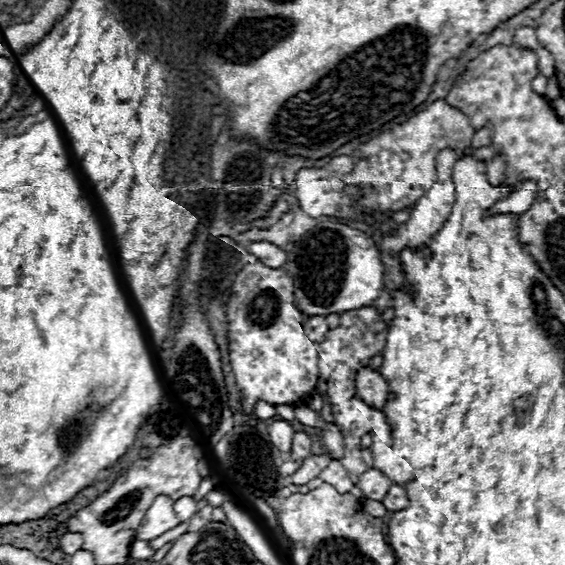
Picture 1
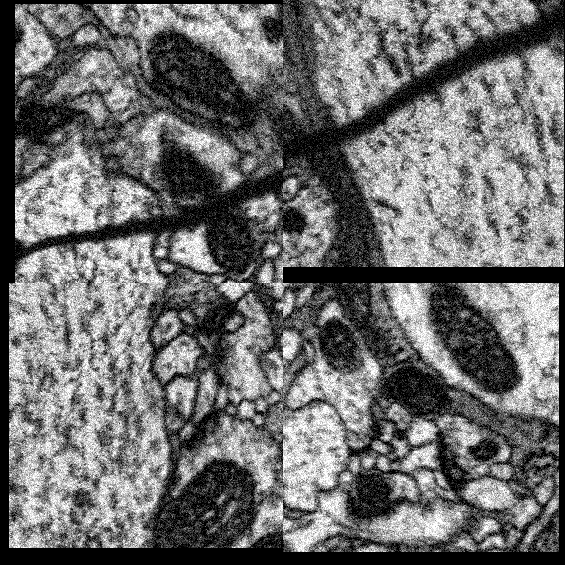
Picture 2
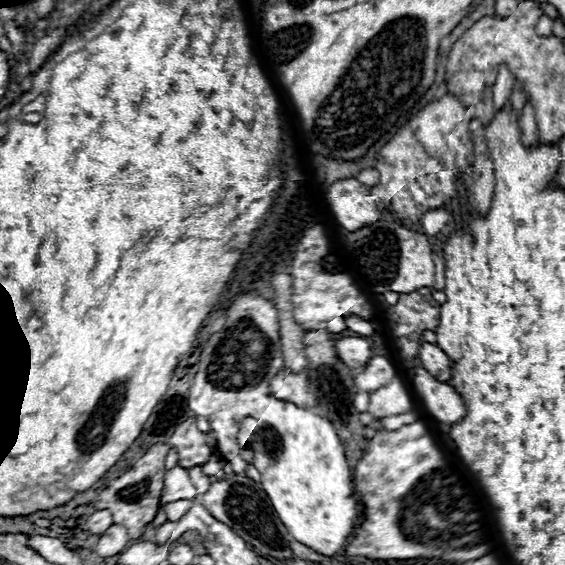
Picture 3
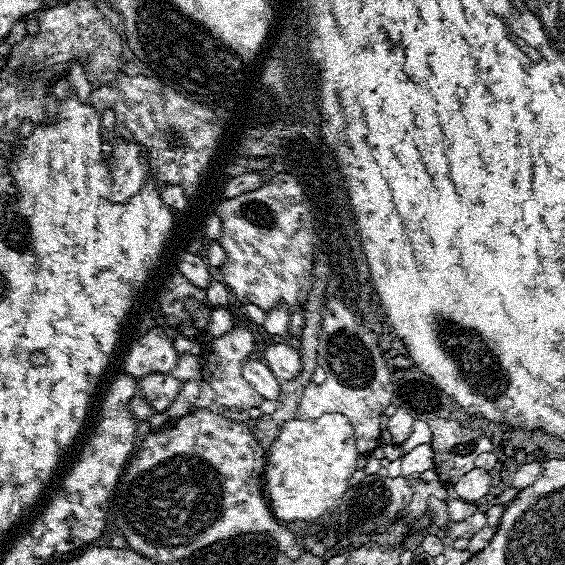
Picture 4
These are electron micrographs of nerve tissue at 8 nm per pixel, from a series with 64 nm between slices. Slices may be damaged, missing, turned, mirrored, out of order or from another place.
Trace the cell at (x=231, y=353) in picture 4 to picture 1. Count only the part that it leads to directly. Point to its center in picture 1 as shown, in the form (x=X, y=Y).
(x=310, y=468)

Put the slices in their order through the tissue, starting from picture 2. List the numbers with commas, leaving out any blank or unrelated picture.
2, 4, 3, 1

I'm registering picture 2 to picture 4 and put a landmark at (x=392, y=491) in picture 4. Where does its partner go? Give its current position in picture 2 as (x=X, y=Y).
(x=391, y=489)

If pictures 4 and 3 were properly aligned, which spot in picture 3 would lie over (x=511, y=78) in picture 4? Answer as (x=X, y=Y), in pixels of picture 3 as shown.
(x=65, y=124)

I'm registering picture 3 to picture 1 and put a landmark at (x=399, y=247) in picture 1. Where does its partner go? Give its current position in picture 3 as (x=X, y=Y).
(x=449, y=242)

